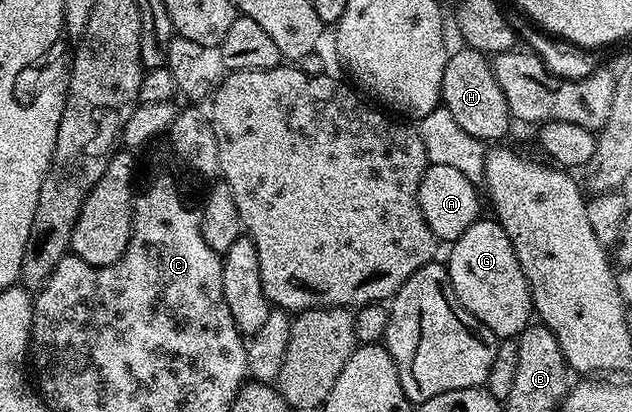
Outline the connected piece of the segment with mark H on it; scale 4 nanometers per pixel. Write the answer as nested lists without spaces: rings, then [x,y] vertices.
[[[460,47],[450,52],[447,63],[443,67],[443,83],[441,84],[441,101],[443,108],[451,111],[455,123],[467,131],[467,135],[475,135],[475,139],[486,143],[497,143],[509,129],[511,114],[507,107],[507,99],[503,95],[503,87],[499,87],[499,79],[495,79],[490,58],[478,50]]]

